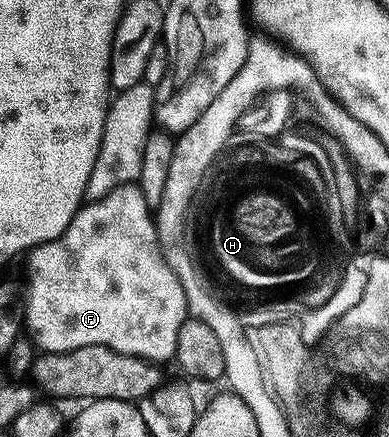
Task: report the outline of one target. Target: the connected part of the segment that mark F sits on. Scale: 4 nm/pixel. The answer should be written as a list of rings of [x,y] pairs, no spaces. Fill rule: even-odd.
[[[135,183],[122,184],[119,188],[112,189],[100,200],[85,203],[70,222],[70,226],[66,226],[66,230],[57,240],[47,240],[44,244],[36,245],[27,253],[27,256],[28,292],[26,288],[26,303],[23,305],[22,312],[26,317],[27,331],[28,328],[32,331],[32,338],[40,347],[41,353],[69,352],[78,350],[82,346],[106,346],[110,350],[118,350],[122,354],[131,356],[141,356],[144,360],[153,362],[171,361],[175,357],[178,330],[182,330],[185,320],[190,316],[188,299],[182,290],[182,282],[174,274],[174,270],[168,264],[168,259],[164,257],[164,251],[160,249],[160,236],[156,232],[153,209],[146,202],[140,187]]]

